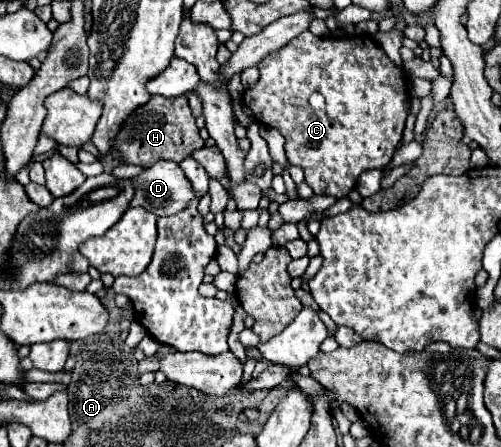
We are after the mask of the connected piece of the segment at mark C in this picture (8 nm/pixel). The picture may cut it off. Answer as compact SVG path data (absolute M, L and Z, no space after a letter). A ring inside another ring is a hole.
M306 31L302 35L298 35L294 41L290 41L288 45L284 45L282 49L266 55L258 65L258 71L260 71L260 79L254 87L246 89L244 91L244 105L252 109L254 117L258 123L264 123L264 125L270 125L270 127L276 127L284 139L286 139L286 157L292 165L298 165L304 169L304 177L306 177L306 183L312 187L312 191L316 195L332 195L336 199L342 199L342 197L348 197L348 193L356 187L356 181L360 177L360 173L368 171L368 169L384 169L394 151L398 149L400 141L402 141L402 131L404 131L404 123L406 123L406 117L408 117L408 97L410 97L410 91L408 91L408 75L404 73L402 67L394 65L386 53L382 53L382 49L378 49L378 43L372 39L372 37L366 37L366 35L356 35L356 37L316 37L314 33ZM320 95L324 103L314 103L312 99Z

